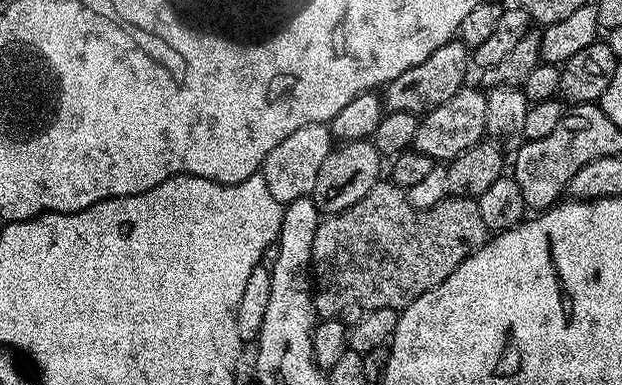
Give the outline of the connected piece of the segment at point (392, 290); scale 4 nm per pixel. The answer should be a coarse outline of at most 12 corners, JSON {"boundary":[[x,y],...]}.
{"boundary":[[379,180],[312,240],[314,313],[399,312],[488,241]]}

